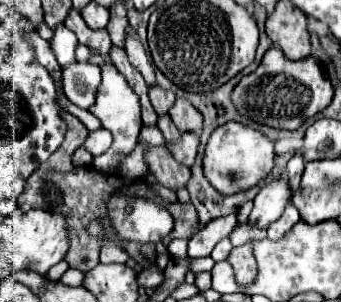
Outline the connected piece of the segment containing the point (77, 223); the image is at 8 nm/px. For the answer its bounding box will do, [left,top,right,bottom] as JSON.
[17,113,123,271]

